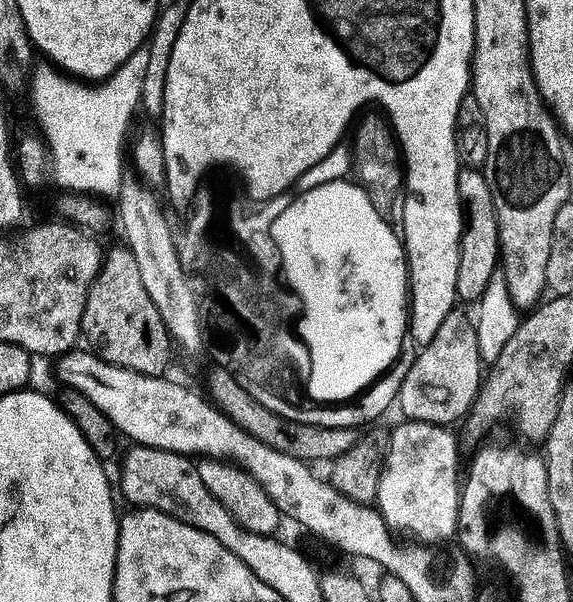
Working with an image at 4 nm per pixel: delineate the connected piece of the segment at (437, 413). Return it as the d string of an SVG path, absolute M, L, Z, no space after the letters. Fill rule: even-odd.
M454 310L435 325L434 342L421 350L402 383L398 408L409 421L455 426L476 404L486 377L486 365L479 353L478 330L473 317L460 311Z

